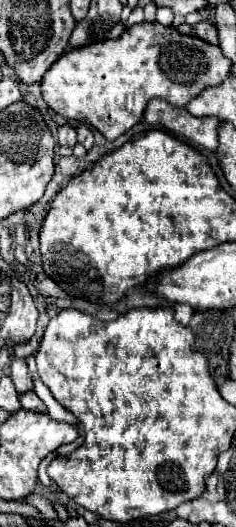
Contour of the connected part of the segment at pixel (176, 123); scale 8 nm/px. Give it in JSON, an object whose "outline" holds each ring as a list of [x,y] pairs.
{"outline":[[[152,99],[144,111],[144,121],[162,125],[172,135],[206,151],[216,151],[218,147],[220,121],[216,117],[194,117],[186,109],[172,107],[164,99]]]}

